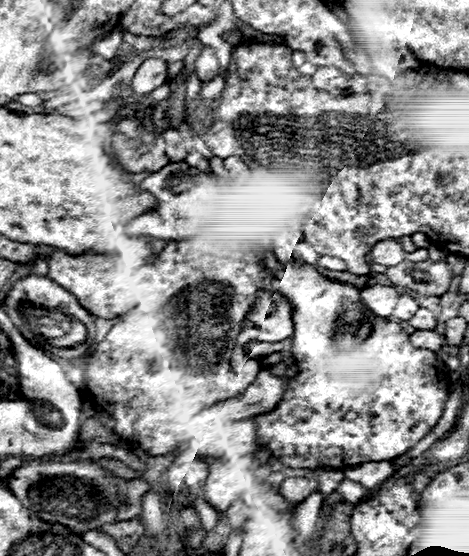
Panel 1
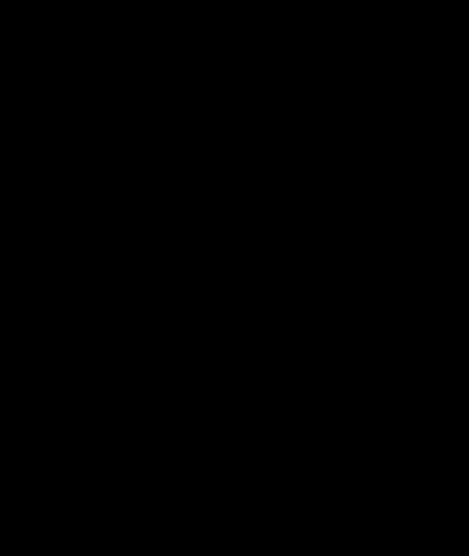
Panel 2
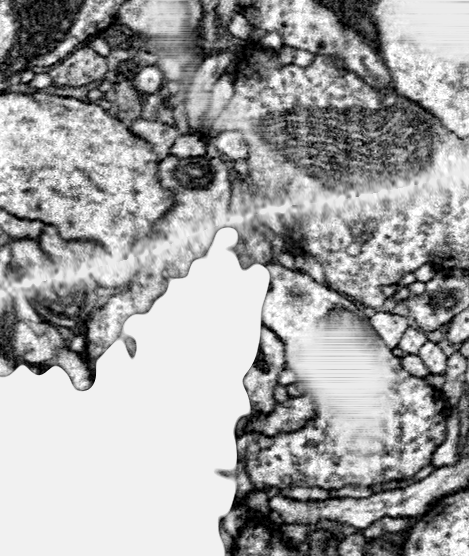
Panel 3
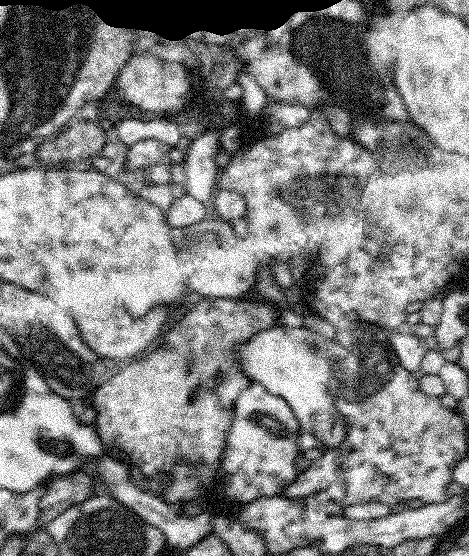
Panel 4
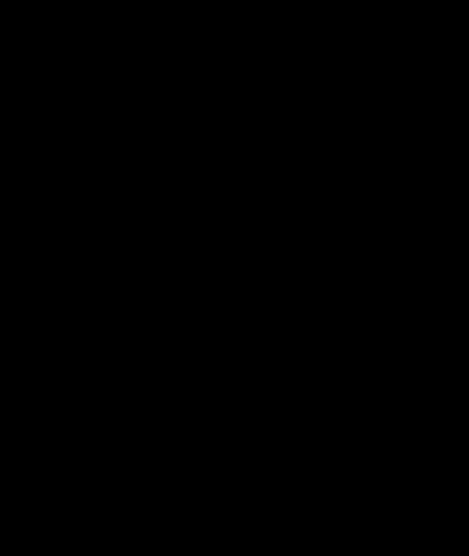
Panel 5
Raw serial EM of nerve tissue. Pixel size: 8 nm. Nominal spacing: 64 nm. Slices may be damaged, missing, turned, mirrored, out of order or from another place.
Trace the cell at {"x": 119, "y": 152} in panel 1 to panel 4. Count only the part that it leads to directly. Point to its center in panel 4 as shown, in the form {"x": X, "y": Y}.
{"x": 164, "y": 196}

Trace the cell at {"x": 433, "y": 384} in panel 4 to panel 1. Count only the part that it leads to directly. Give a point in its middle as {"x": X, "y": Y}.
{"x": 432, "y": 340}

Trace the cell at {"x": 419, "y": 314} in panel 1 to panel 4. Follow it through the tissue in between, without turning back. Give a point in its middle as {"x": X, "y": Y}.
{"x": 456, "y": 381}

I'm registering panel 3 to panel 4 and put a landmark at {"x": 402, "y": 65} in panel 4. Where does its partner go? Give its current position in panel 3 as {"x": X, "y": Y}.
{"x": 398, "y": 46}

